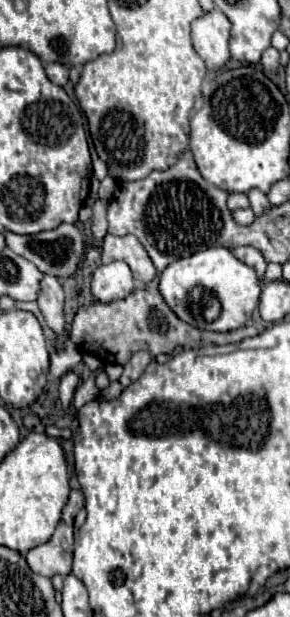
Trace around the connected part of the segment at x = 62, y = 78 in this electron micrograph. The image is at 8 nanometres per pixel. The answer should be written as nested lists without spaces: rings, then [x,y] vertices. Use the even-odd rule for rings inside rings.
[[[45,64],[45,72],[49,80],[55,82],[57,86],[65,86],[69,80],[69,68],[63,64]]]

